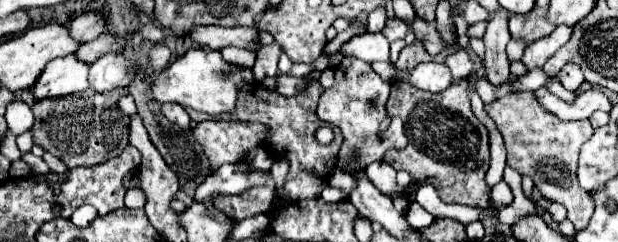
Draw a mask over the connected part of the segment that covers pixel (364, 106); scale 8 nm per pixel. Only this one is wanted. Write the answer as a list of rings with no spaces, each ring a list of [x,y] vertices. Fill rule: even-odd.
[[[343,57],[343,61],[335,67],[335,83],[333,87],[325,89],[319,97],[317,115],[323,121],[329,121],[337,125],[343,131],[343,147],[339,151],[337,165],[343,165],[347,155],[351,155],[353,149],[359,151],[359,165],[367,167],[369,163],[381,161],[385,152],[389,149],[403,149],[409,140],[405,133],[405,122],[401,118],[393,118],[385,131],[379,130],[379,125],[385,118],[386,102],[389,97],[389,83],[385,83],[365,61],[359,61],[355,57]],[[369,101],[375,101],[375,107],[369,107]]]

